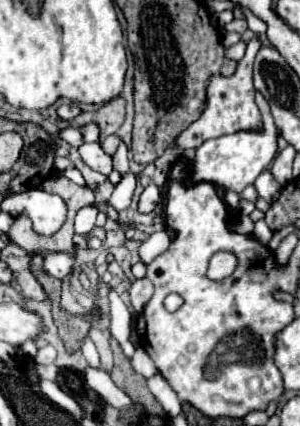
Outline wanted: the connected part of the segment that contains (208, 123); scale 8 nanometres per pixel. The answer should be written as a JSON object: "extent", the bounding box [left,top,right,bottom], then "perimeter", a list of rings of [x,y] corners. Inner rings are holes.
{"extent":[174,39,262,149],"perimeter":[[[252,39],[246,47],[246,55],[242,57],[242,61],[238,63],[238,69],[234,75],[222,79],[210,79],[208,89],[206,89],[206,107],[202,111],[202,115],[190,123],[174,141],[176,147],[180,149],[196,149],[200,147],[204,141],[220,137],[220,135],[228,135],[228,133],[236,133],[236,131],[260,131],[262,129],[262,117],[260,111],[254,103],[254,85],[252,85],[252,63],[254,57],[260,49],[260,41]]]}

